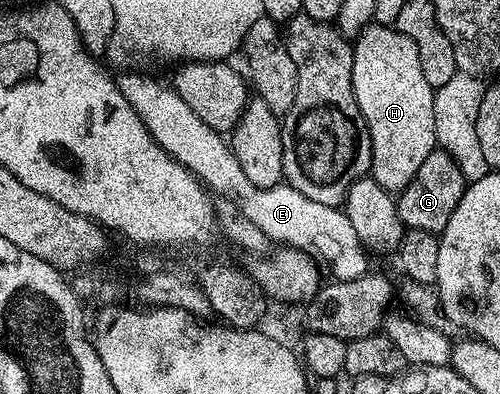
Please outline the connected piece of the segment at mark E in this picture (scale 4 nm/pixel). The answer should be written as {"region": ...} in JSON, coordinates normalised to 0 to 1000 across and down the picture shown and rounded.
{"region":[[[258,175],[232,183],[228,201],[242,241],[282,294],[294,330],[308,335],[316,312],[330,310],[324,371],[332,388],[388,439],[426,490],[430,485],[462,510],[478,508],[474,528],[530,591],[542,617],[584,632],[612,627],[640,665],[662,662],[660,701],[674,713],[714,708],[738,690],[732,662],[738,645],[714,607],[714,586],[706,586],[706,566],[698,566],[684,528],[610,505],[602,485],[572,464],[510,480],[506,464],[490,454],[482,424],[474,424],[456,355],[404,310],[344,218]]]}

